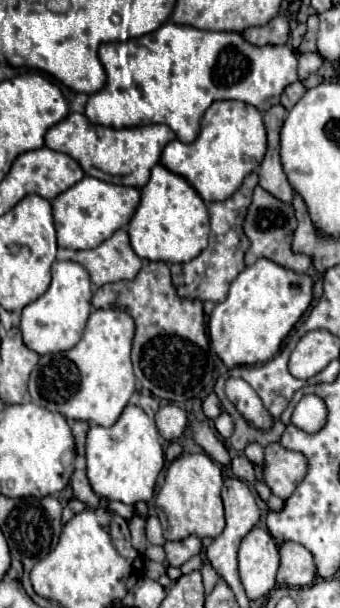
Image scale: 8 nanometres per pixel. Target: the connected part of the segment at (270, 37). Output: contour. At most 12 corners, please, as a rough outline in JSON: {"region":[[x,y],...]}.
{"region":[[277,16],[261,28],[247,28],[253,46],[287,44],[289,20]]}

